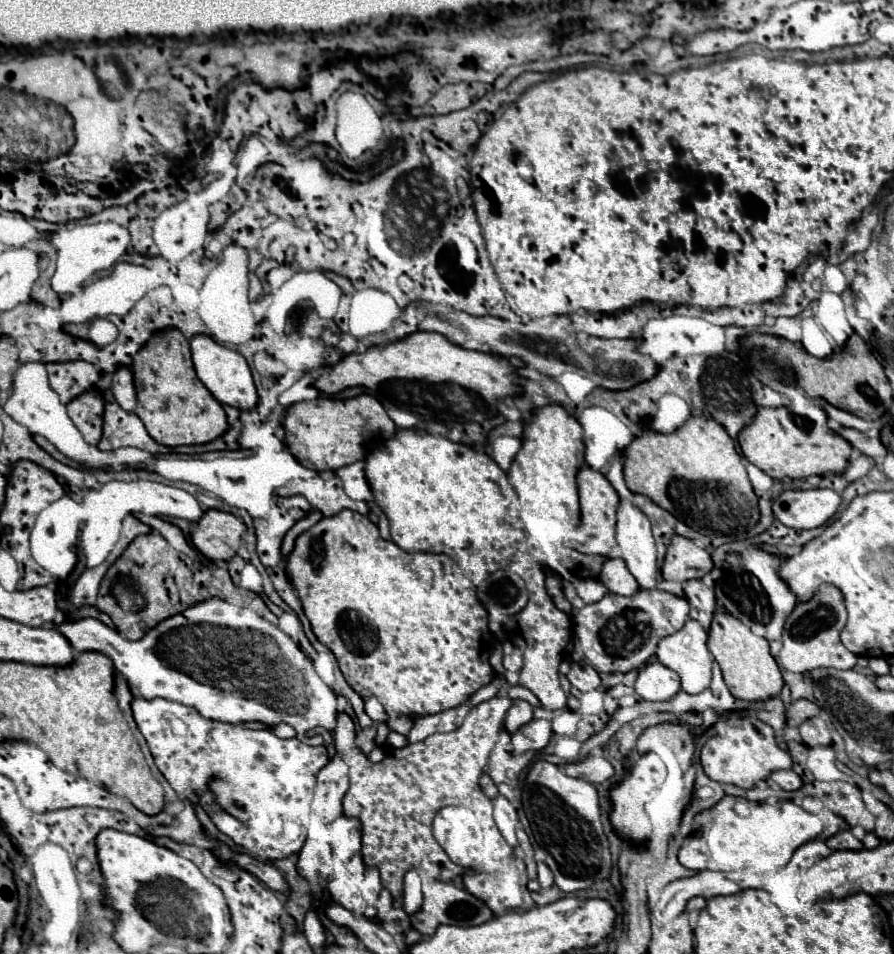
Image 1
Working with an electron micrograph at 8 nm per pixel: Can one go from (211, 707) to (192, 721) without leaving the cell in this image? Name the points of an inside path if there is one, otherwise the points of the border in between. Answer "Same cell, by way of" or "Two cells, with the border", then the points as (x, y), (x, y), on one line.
Two cells, with the border (136, 696), (146, 700), (153, 700), (154, 698), (173, 700), (174, 702), (180, 702), (180, 704), (195, 708), (204, 718), (241, 725)

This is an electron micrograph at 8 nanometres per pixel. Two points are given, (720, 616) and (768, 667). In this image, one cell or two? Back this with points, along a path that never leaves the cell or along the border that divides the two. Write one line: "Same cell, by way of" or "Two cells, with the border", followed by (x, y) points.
Same cell, by way of (764, 659)

